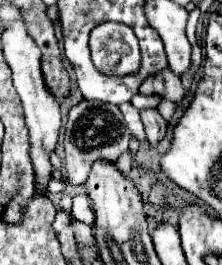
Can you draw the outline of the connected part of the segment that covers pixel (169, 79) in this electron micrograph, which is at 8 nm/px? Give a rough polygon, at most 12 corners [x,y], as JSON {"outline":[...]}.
{"outline":[[169,69],[143,81],[141,95],[159,93],[177,103],[183,99],[181,79]]}

